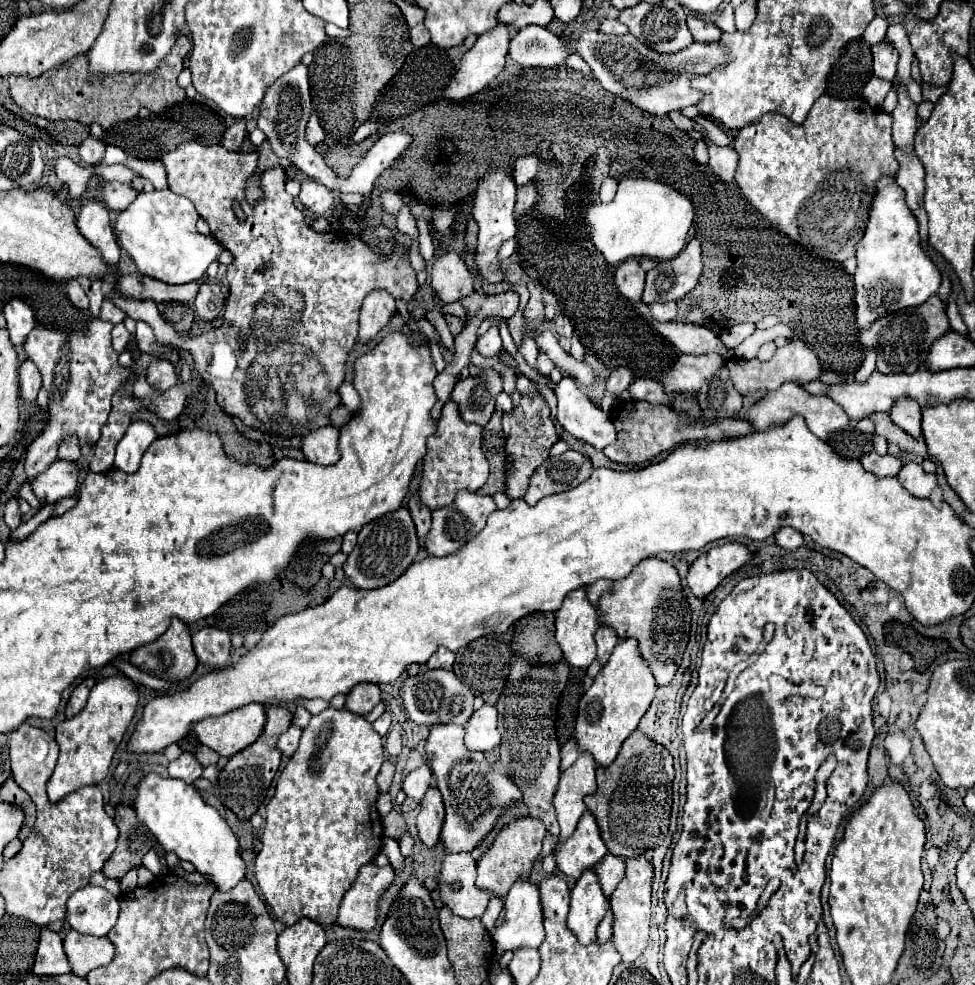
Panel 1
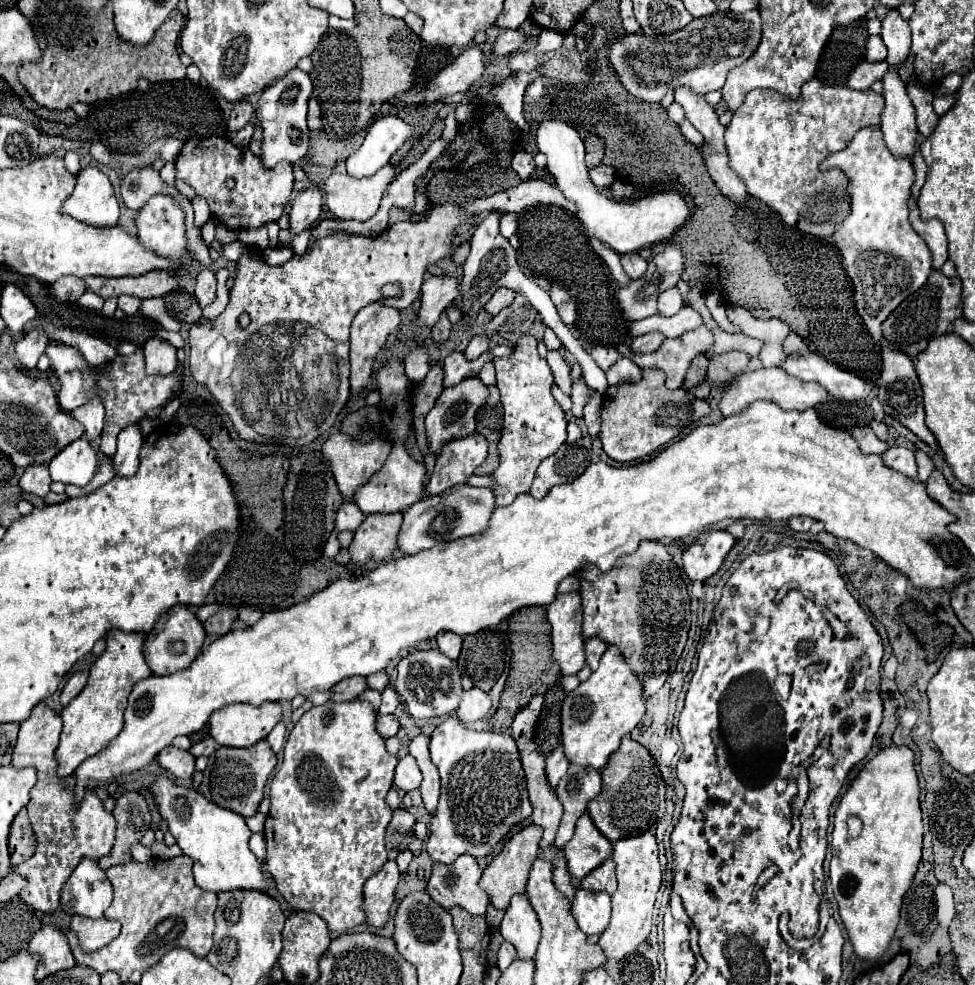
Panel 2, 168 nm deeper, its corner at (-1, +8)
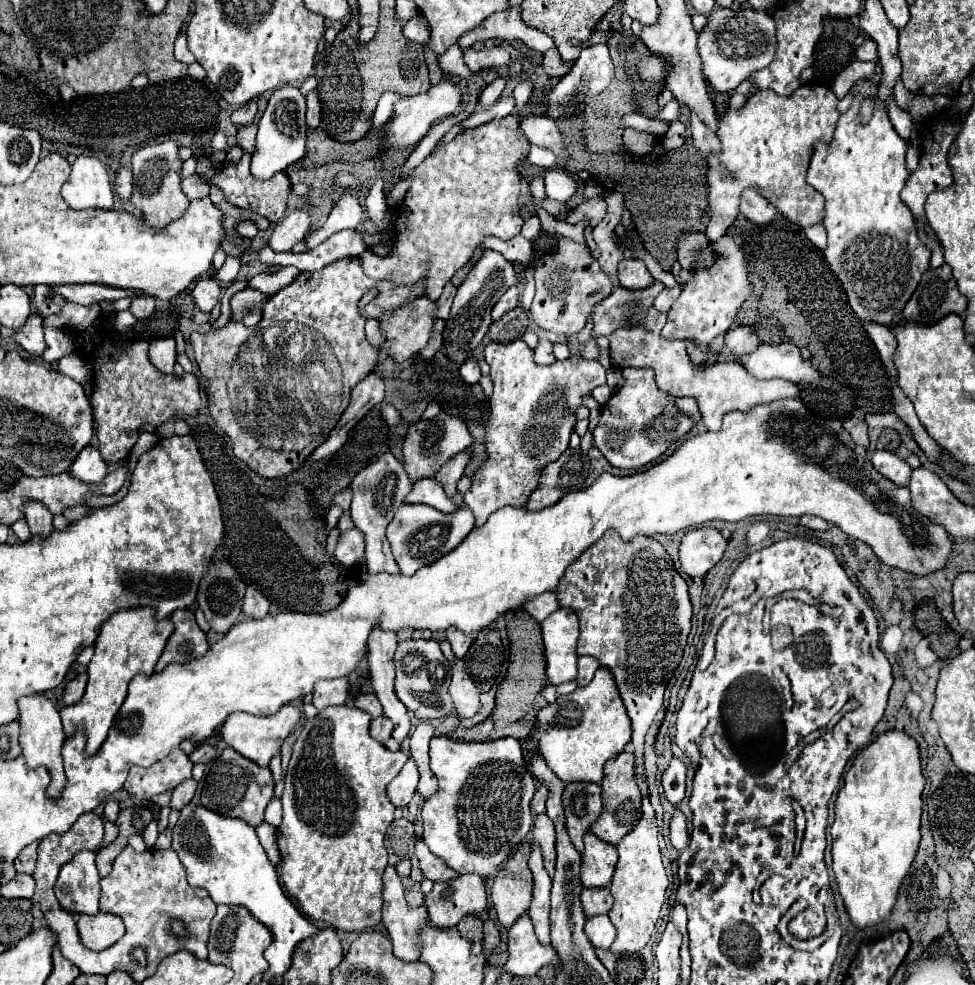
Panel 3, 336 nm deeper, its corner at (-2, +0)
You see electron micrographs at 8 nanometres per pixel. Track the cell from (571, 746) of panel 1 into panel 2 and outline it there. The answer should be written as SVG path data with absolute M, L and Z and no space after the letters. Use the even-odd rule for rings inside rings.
M561 745L547 757L547 777L549 777L549 783L553 787L557 787L559 779L567 773L567 767L569 767L569 759L565 757L565 751L561 749Z

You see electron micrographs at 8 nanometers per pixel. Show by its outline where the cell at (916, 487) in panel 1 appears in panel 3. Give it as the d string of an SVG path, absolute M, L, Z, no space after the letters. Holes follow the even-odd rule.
M874 451L870 457L874 469L884 475L886 479L890 479L896 485L908 485L910 483L910 473L912 469L904 463L904 459L900 459L898 455L890 453L890 451Z

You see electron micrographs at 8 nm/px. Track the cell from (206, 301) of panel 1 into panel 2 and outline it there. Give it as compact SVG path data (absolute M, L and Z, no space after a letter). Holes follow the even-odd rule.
M203 269L197 275L197 285L195 285L195 297L199 301L201 307L207 307L215 301L215 291L217 291L217 281L215 281L215 273L209 269Z

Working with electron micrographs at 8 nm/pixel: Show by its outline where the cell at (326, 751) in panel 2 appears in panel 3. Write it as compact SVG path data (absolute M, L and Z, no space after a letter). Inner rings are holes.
M340 705L340 707L328 707L328 709L322 709L316 717L308 719L304 729L300 731L296 743L294 743L294 753L292 753L292 759L290 759L290 765L288 765L288 773L286 773L286 789L284 789L284 795L282 795L282 807L284 807L284 819L282 819L282 825L278 829L278 847L280 847L280 853L282 853L282 863L280 863L280 877L284 881L284 887L286 891L290 893L290 897L298 903L298 907L310 917L314 919L316 923L322 923L326 927L334 927L338 931L366 931L370 927L376 927L380 921L382 921L382 905L384 905L384 899L382 899L382 875L384 875L384 869L388 865L388 851L384 847L384 835L386 835L386 829L388 825L394 821L394 805L390 803L390 799L386 797L386 785L400 773L402 765L408 761L406 753L392 753L388 751L382 743L374 741L368 733L368 727L370 727L370 715L358 707L352 707L352 705Z

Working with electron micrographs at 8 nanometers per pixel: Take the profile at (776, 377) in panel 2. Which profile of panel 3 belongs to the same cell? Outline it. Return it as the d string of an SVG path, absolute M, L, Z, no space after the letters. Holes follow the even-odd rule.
M654 307L648 309L646 319L642 321L642 325L630 327L630 329L616 329L608 339L610 339L610 353L612 353L612 367L652 367L656 373L656 383L658 387L668 393L668 395L688 395L694 397L698 401L700 413L702 413L702 421L706 423L706 429L710 431L718 431L722 425L722 417L732 411L732 409L752 409L758 403L770 403L776 399L784 399L784 397L798 397L800 389L784 379L758 379L754 375L750 375L738 361L718 361L712 365L694 365L686 353L686 343L684 341L666 341L660 335L660 329L666 321L664 313L658 313Z

